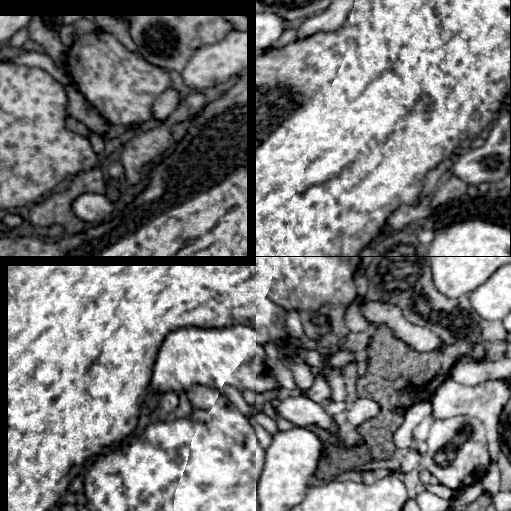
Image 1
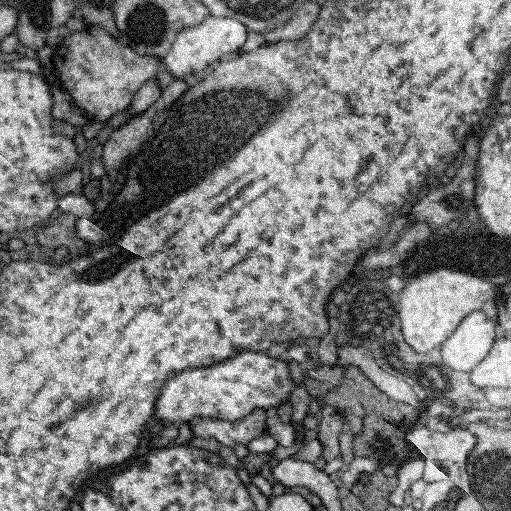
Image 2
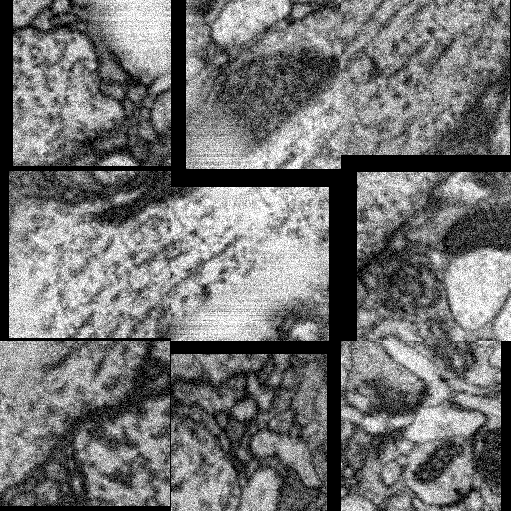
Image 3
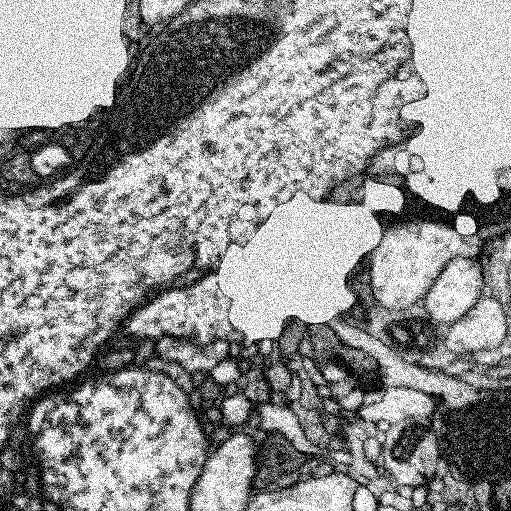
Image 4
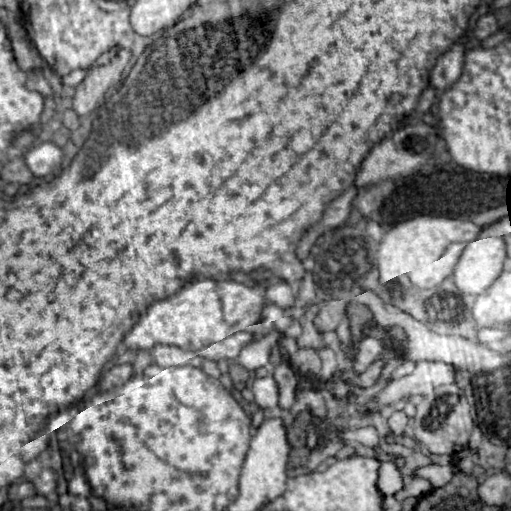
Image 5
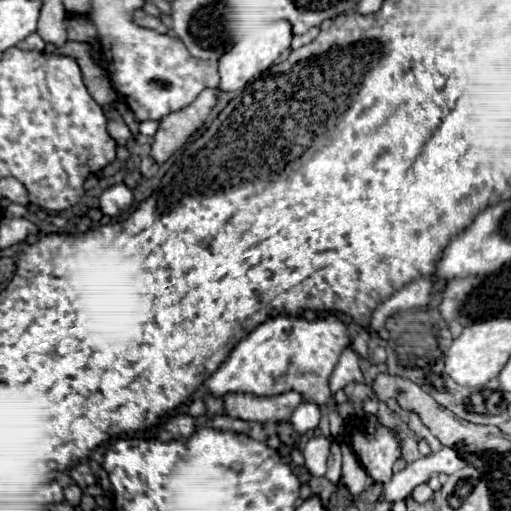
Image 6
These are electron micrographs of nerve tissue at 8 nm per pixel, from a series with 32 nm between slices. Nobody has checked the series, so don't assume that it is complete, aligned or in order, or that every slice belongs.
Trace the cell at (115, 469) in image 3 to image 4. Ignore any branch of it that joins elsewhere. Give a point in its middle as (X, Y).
(121, 460)

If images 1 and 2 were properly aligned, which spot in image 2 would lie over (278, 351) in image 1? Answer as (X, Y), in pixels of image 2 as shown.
(280, 409)

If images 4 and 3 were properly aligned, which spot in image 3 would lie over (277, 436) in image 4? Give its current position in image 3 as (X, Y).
(291, 472)

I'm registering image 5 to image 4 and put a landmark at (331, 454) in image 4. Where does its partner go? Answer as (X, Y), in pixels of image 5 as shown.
(356, 435)

